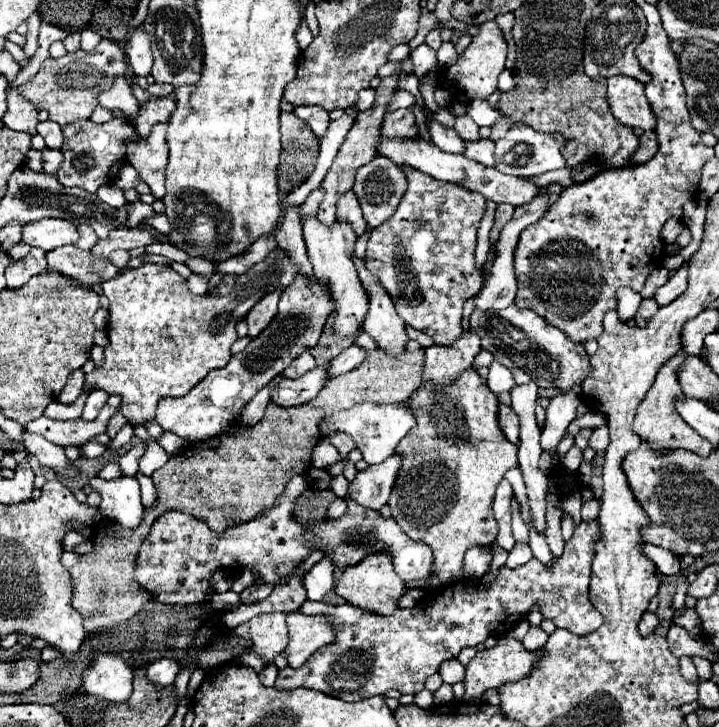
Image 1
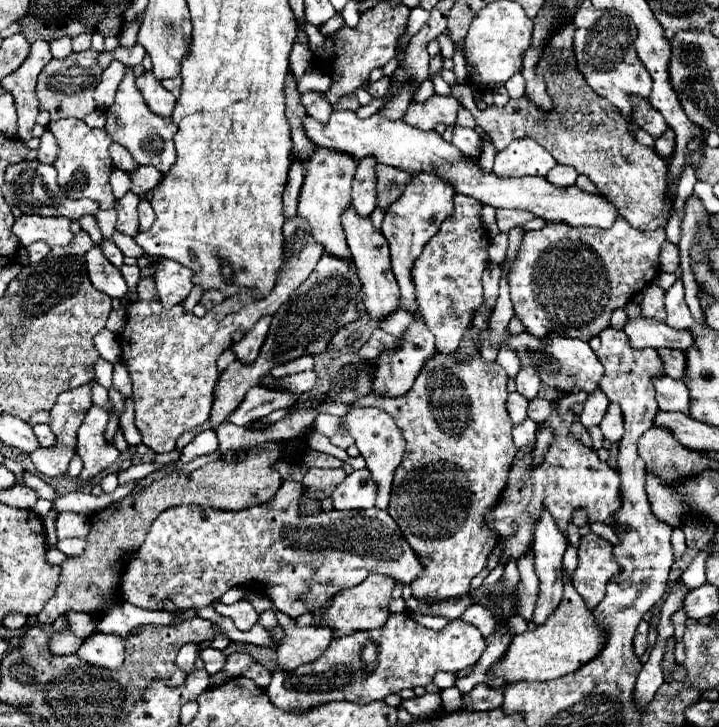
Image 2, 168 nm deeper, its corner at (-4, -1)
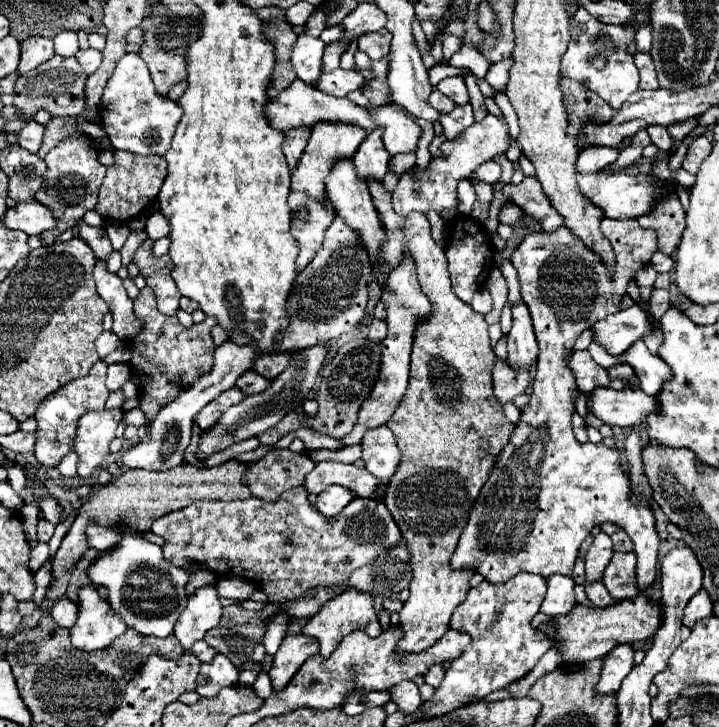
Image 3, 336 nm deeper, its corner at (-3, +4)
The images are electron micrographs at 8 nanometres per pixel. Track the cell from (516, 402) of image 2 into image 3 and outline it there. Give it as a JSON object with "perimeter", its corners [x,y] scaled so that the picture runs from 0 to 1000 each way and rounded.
{"perimeter":[[[690,491],[684,521],[687,521],[687,543],[698,557],[712,552],[718,543],[726,543],[737,530],[737,513],[732,508],[720,510],[704,494],[695,491]]]}

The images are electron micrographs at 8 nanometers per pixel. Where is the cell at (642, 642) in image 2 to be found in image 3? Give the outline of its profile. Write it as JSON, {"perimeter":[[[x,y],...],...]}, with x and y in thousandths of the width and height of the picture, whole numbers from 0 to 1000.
{"perimeter":[[[873,884],[860,887],[848,898],[843,898],[843,904],[837,904],[834,937],[832,937],[832,945],[826,945],[826,953],[832,953],[832,956],[860,953],[865,934],[882,917],[879,904],[882,904],[882,893]]]}

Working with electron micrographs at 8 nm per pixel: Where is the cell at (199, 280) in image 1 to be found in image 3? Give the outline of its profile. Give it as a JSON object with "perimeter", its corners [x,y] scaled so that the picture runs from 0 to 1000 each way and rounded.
{"perimeter":[[[203,329],[189,343],[184,362],[192,365],[195,378],[200,378],[200,384],[203,384],[203,392],[214,400],[214,406],[220,411],[220,425],[228,433],[245,433],[248,425],[250,425],[248,414],[250,414],[253,406],[248,403],[248,395],[239,384],[242,362],[236,359],[234,351],[214,354],[211,351],[211,337],[214,337],[214,331]]]}

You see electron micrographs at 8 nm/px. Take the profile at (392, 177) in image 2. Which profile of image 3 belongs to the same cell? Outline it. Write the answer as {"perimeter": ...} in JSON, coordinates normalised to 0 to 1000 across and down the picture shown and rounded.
{"perimeter":[[[559,210],[559,216],[545,216],[545,221],[542,221],[542,230],[551,241],[559,241],[565,232],[570,232],[576,227],[579,227],[579,213],[576,210],[567,210],[567,213]]]}

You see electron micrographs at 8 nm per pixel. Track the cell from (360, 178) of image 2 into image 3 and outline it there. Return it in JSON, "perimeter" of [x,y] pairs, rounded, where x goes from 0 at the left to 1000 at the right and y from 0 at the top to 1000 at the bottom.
{"perimeter":[[[520,177],[520,183],[515,183],[503,194],[503,199],[492,210],[490,221],[503,246],[520,243],[529,249],[537,241],[542,213],[537,210],[537,202],[531,199],[531,177]]]}

